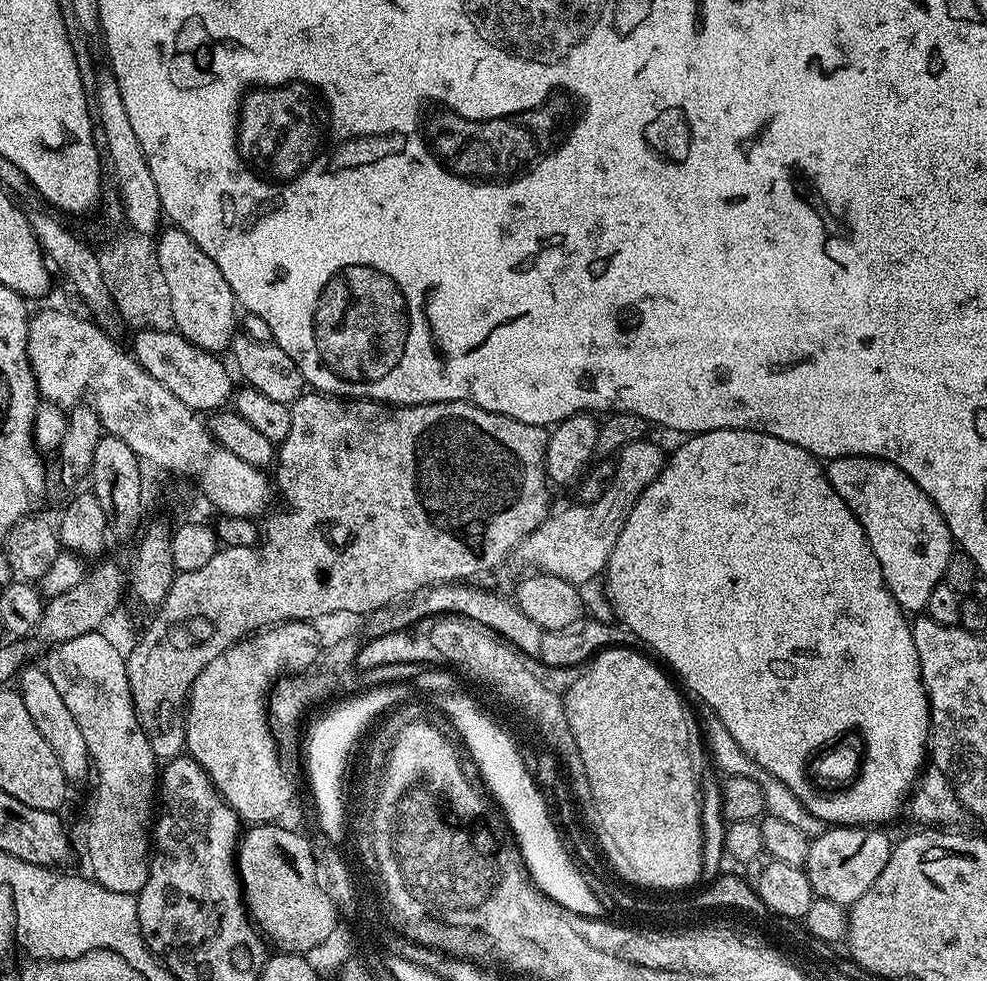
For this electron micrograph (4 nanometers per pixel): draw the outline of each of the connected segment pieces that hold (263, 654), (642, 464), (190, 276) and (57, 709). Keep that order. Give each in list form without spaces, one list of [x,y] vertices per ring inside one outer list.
[[[289,620],[269,626],[236,641],[225,652],[218,654],[218,658],[214,658],[214,662],[210,662],[210,666],[206,666],[206,670],[202,670],[198,678],[194,678],[194,686],[188,692],[184,718],[187,755],[203,766],[221,800],[234,809],[241,821],[249,825],[279,821],[279,816],[287,810],[288,803],[292,800],[284,768],[280,765],[280,756],[276,753],[276,740],[268,724],[266,693],[270,683],[280,679],[282,674],[299,673],[310,666],[317,651],[317,636],[311,623]]]
[[[652,438],[630,442],[625,448],[620,449],[614,460],[615,472],[613,480],[610,482],[606,492],[597,501],[592,503],[576,502],[566,510],[563,510],[562,513],[549,514],[521,542],[518,549],[518,557],[520,556],[521,562],[529,564],[529,569],[539,570],[546,574],[554,574],[558,578],[562,578],[566,582],[577,586],[585,584],[587,580],[597,579],[604,569],[608,567],[608,559],[614,550],[614,542],[618,542],[618,534],[622,534],[622,526],[626,522],[626,518],[630,514],[634,502],[638,502],[642,490],[646,490],[646,486],[650,486],[650,482],[654,482],[654,478],[658,478],[658,474],[664,469],[665,459],[666,452],[663,452],[652,441]]]
[[[175,226],[166,228],[159,233],[160,240],[155,241],[156,257],[158,266],[162,270],[162,278],[166,278],[166,285],[170,289],[170,310],[174,310],[175,331],[190,342],[194,342],[194,346],[202,350],[213,354],[223,353],[223,348],[225,351],[231,345],[233,336],[238,332],[238,316],[236,320],[238,305],[236,296],[230,290],[230,282],[222,278],[222,270],[218,270],[216,263],[200,249],[198,242],[194,242],[194,238],[190,238],[190,234]]]
[[[25,666],[18,673],[18,691],[22,699],[26,711],[30,714],[30,719],[34,722],[34,726],[38,726],[38,734],[42,734],[42,738],[46,738],[46,742],[50,742],[50,750],[54,750],[54,758],[58,758],[58,766],[62,766],[62,774],[70,782],[76,780],[84,780],[93,771],[93,762],[88,756],[86,741],[82,738],[82,733],[78,730],[78,725],[74,722],[73,715],[70,714],[69,707],[62,702],[61,695],[50,678],[47,676],[45,669],[38,666]]]

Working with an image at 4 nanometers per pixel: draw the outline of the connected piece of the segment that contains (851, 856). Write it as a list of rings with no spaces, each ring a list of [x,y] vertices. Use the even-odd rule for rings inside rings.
[[[828,826],[820,836],[811,837],[803,869],[808,875],[813,897],[845,906],[858,902],[858,898],[862,898],[862,894],[866,894],[866,890],[878,882],[878,874],[882,874],[886,862],[890,862],[894,840],[884,831],[880,826]]]

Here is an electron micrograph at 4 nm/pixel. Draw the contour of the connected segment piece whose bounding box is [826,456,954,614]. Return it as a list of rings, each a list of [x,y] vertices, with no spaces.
[[[843,456],[837,460],[829,460],[826,464],[830,486],[846,502],[846,506],[856,515],[862,530],[868,539],[868,545],[874,550],[874,558],[882,566],[882,574],[894,602],[905,614],[920,614],[928,607],[928,599],[944,579],[944,571],[948,559],[954,551],[954,541],[942,514],[936,504],[926,495],[898,466],[888,460],[875,460],[873,456]]]

